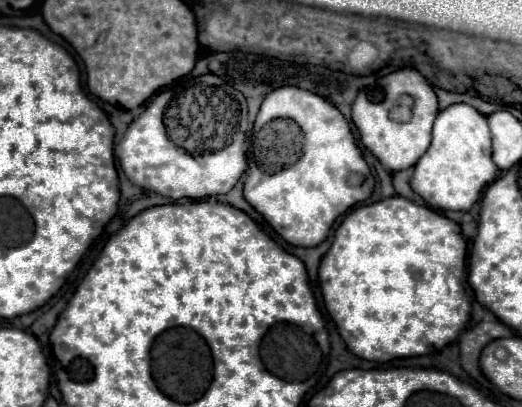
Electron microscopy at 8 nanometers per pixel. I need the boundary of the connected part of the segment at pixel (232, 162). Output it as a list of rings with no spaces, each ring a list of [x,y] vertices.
[[[210,73],[202,77],[184,77],[174,87],[154,95],[154,105],[146,105],[144,113],[130,123],[124,139],[114,147],[114,155],[120,161],[124,175],[134,185],[146,191],[154,191],[170,199],[182,197],[204,199],[210,195],[228,193],[242,177],[246,169],[246,153],[244,153],[246,123],[248,123],[246,99],[238,89],[234,89],[232,85]]]

